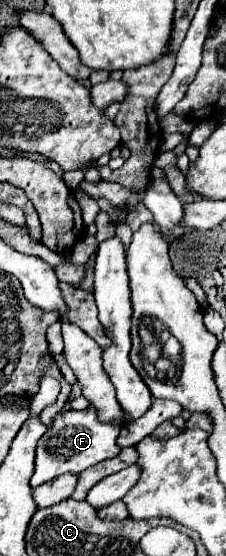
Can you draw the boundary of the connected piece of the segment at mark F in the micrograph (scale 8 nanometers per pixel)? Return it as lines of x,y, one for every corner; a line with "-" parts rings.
90,406
86,410
68,410
64,414
58,414
52,422
52,426
46,430
46,434
36,444
36,468
34,476
30,480
30,486
36,488
60,474
80,474
82,470
118,456
120,448
116,444
116,438
120,434
122,424
118,422
100,422
96,410

